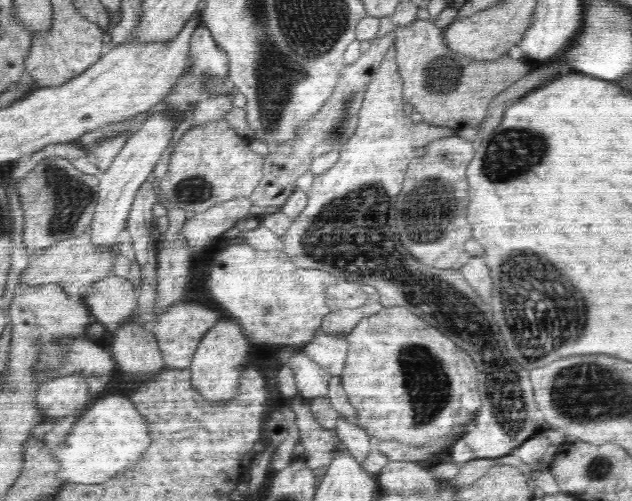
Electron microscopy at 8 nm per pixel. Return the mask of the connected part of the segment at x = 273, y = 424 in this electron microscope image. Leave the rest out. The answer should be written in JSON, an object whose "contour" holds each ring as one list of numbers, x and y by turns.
{"contour":[[284,407,271,413,271,419,267,421,263,435,273,445,277,445,277,450,273,451,271,459,274,469,279,471,287,467,293,460,294,447,300,441,295,412,289,407]]}

